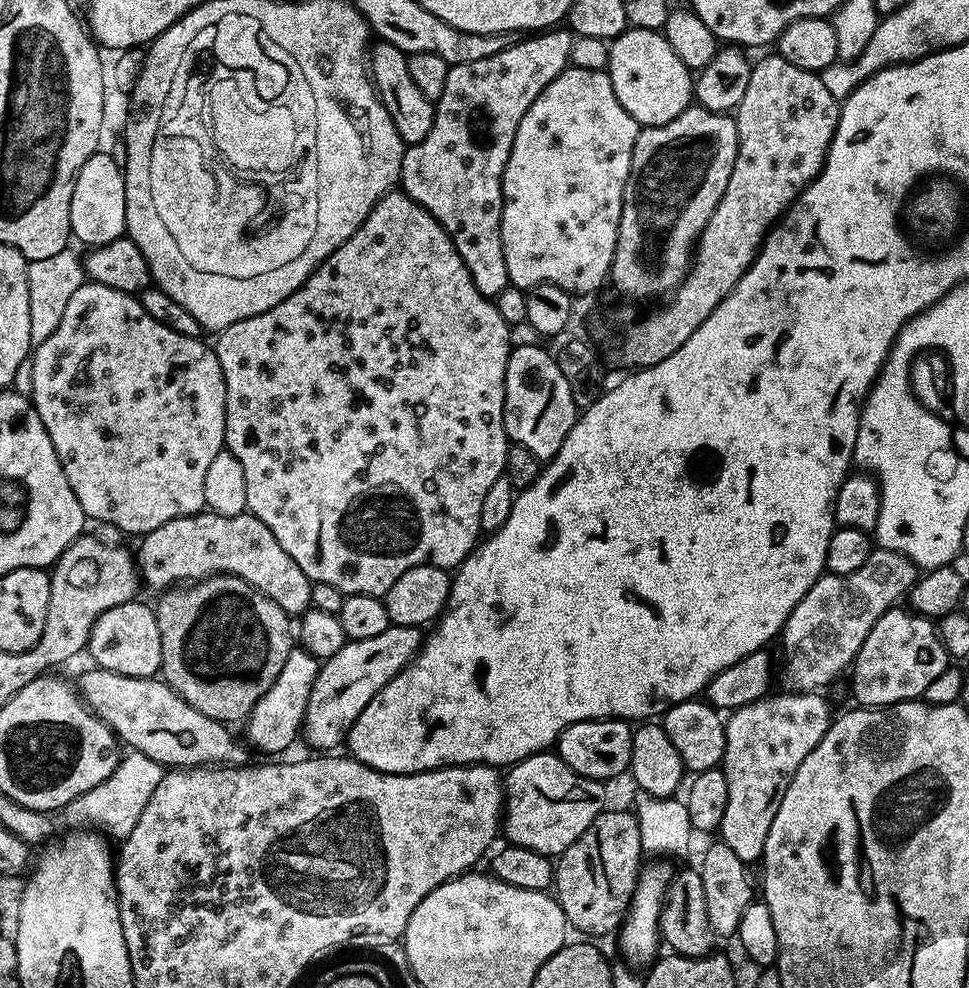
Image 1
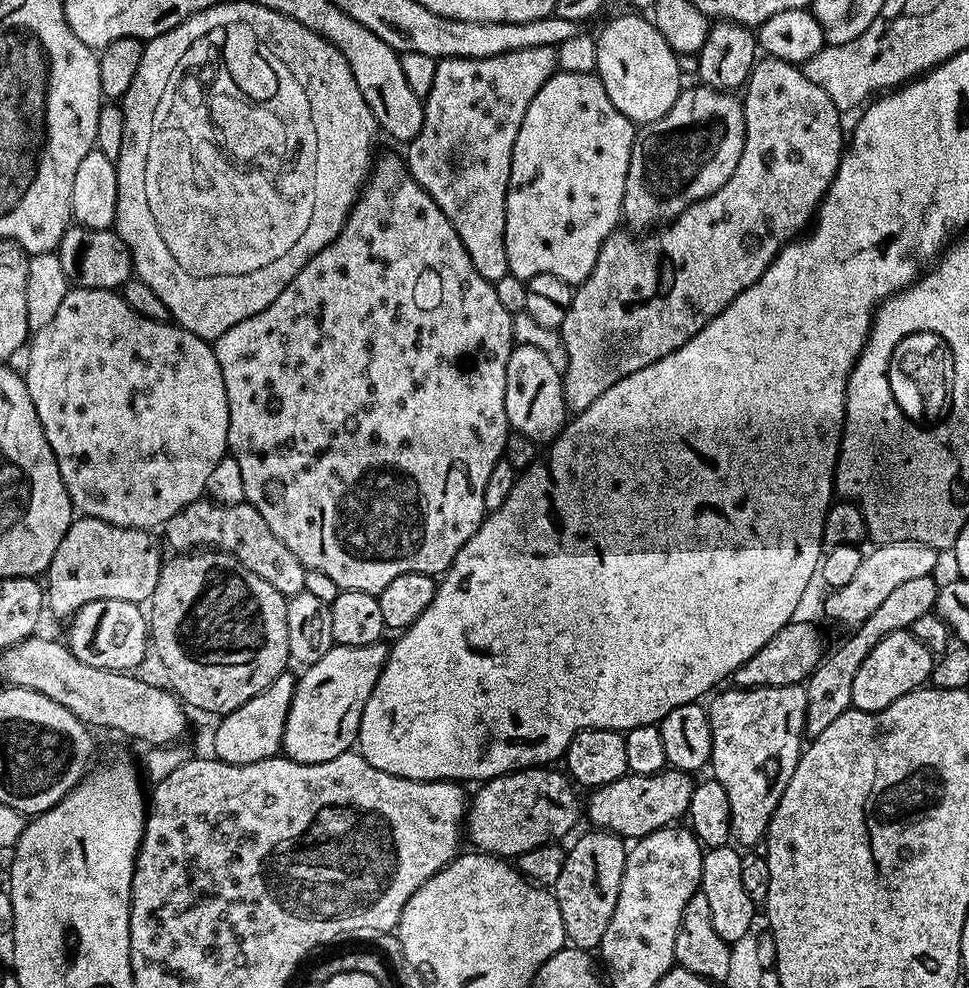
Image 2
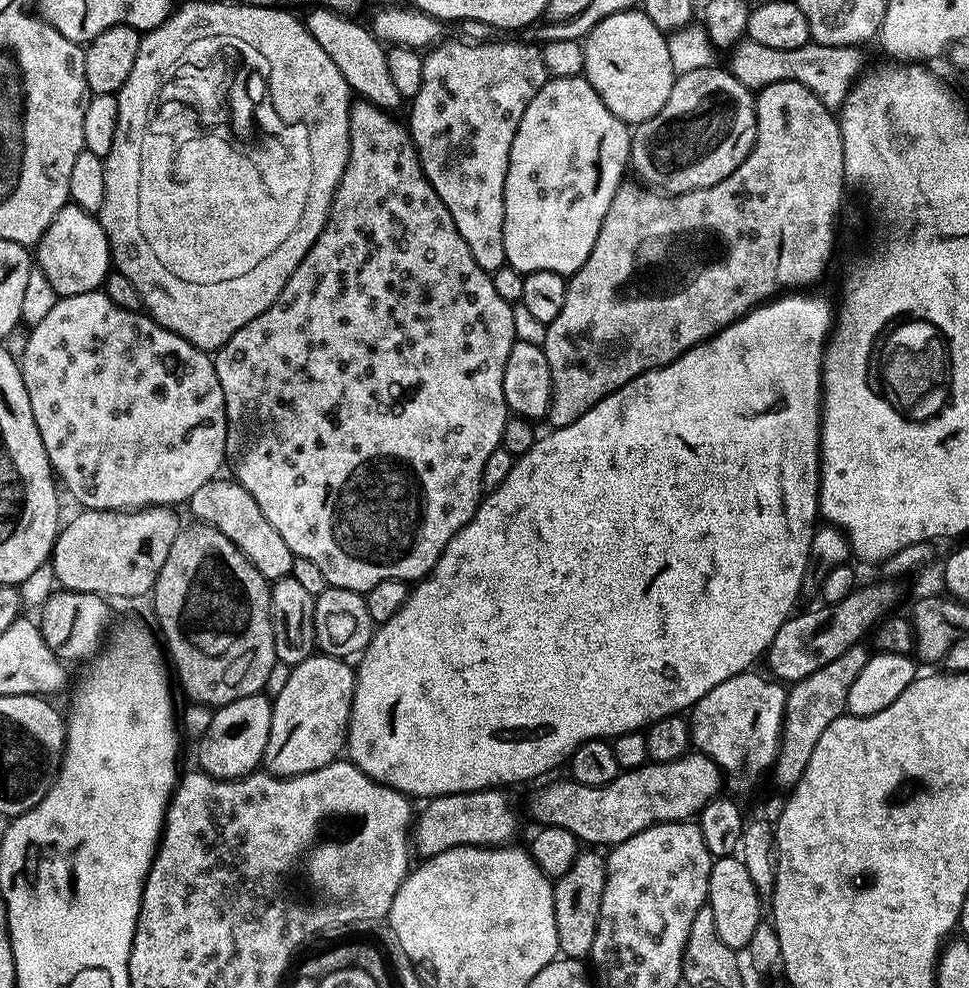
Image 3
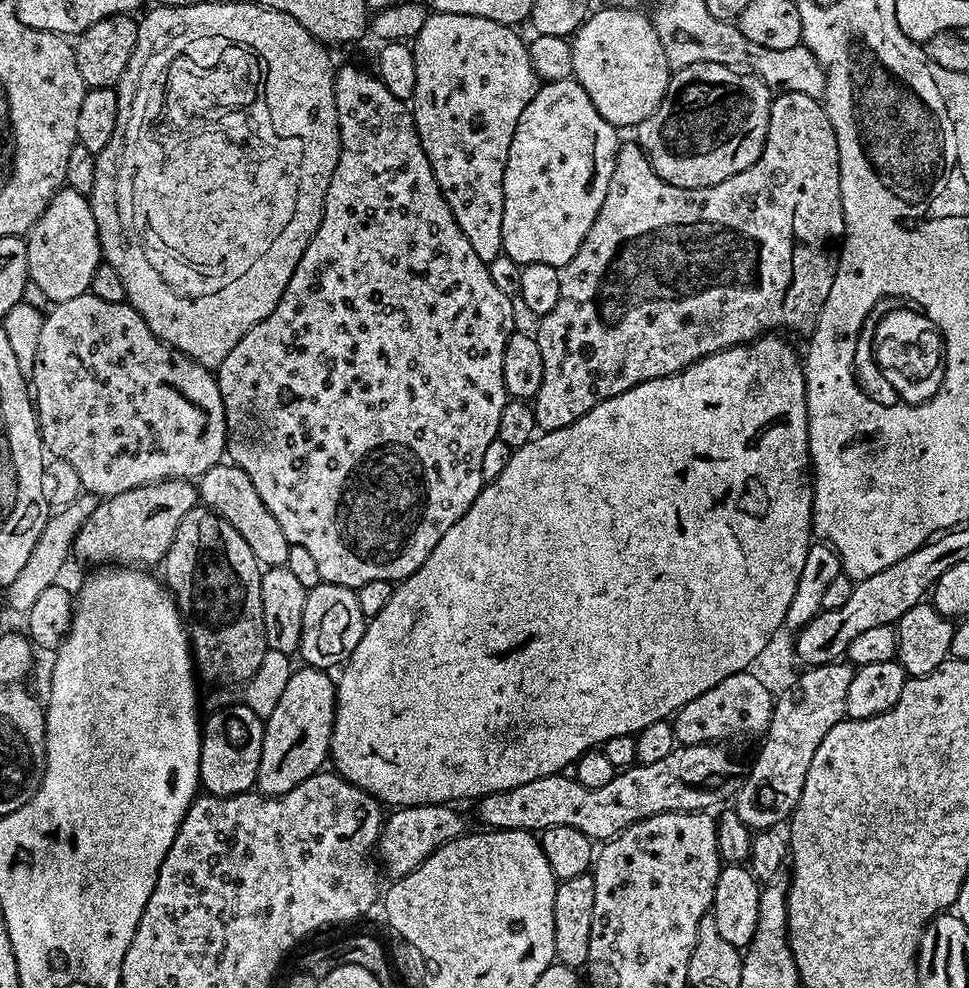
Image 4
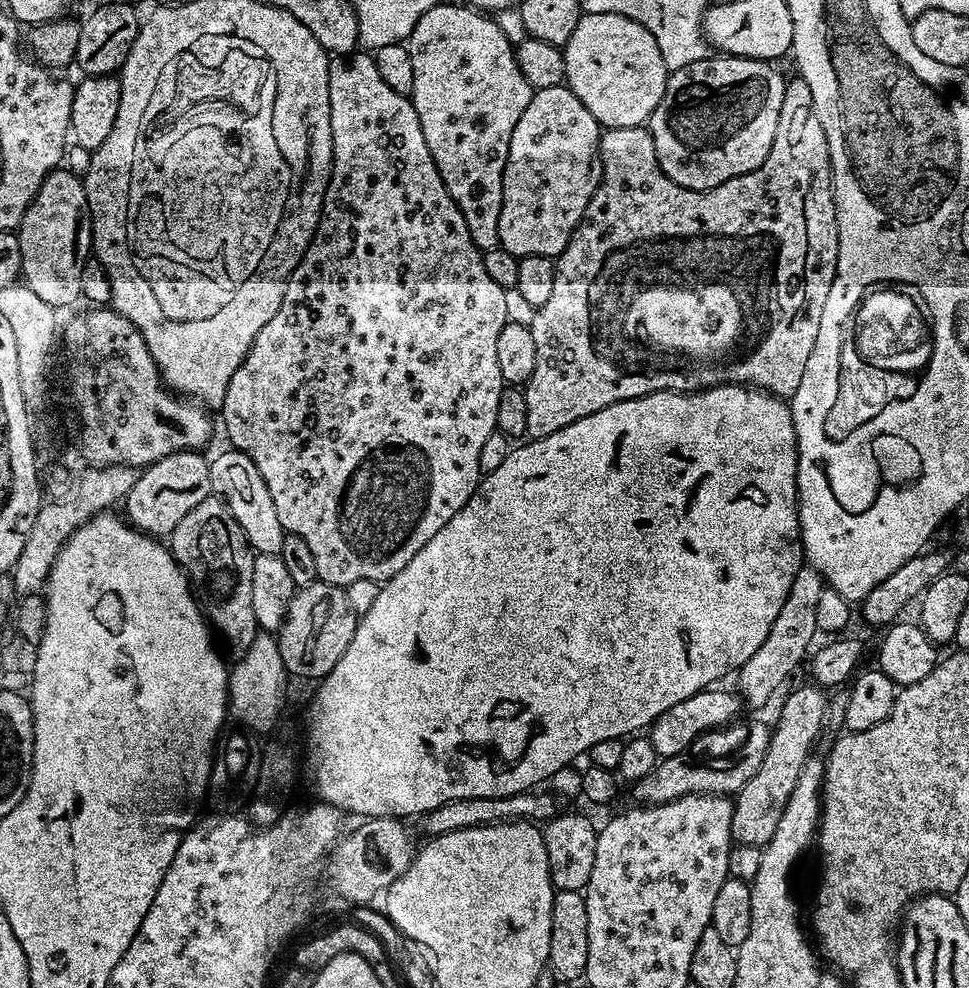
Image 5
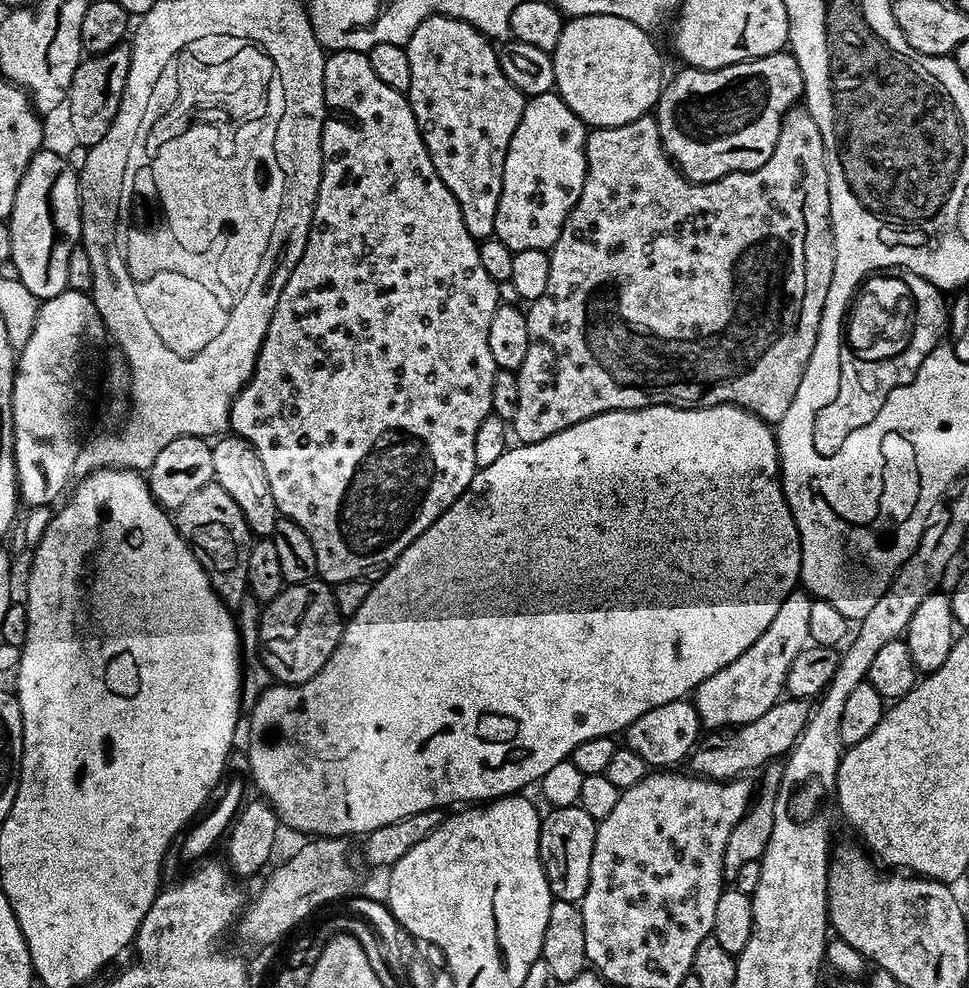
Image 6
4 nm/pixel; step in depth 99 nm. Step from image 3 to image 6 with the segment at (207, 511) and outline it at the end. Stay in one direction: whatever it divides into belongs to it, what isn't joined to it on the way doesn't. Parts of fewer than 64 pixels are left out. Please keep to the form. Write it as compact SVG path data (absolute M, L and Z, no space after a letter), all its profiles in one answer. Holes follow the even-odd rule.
M224 434L212 444L214 454L214 480L238 502L238 510L246 518L248 528L253 537L268 538L276 528L278 513L274 494L270 494L270 481L266 478L266 470L262 470L262 458L241 436L235 434Z

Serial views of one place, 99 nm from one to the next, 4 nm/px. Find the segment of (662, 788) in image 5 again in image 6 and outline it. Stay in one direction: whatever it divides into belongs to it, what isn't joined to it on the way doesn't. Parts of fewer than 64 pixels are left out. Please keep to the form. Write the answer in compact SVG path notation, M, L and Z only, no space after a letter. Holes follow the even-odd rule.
M781 698L774 706L770 706L770 710L766 710L766 714L762 714L762 718L754 718L754 722L739 725L734 732L736 737L729 744L720 744L717 748L697 747L690 756L691 771L706 780L734 780L745 774L752 774L748 772L755 768L763 769L787 757L800 740L802 730L810 717L812 708L809 701Z

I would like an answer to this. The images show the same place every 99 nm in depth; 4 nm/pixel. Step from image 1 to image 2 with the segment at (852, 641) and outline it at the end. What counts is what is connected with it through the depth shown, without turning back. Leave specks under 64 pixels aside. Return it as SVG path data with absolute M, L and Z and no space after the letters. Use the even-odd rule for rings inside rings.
M891 540L885 544L877 544L875 547L864 552L862 566L854 573L854 579L846 582L846 586L833 588L827 593L824 600L824 612L836 624L841 624L847 630L859 628L874 610L878 610L881 604L901 582L907 582L910 578L926 578L933 575L937 570L937 549L929 544L914 542L913 540Z

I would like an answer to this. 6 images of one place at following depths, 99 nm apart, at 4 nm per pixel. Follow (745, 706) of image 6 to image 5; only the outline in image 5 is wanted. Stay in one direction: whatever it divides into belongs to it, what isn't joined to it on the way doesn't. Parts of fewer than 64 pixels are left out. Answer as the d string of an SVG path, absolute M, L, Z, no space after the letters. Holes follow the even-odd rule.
M801 566L794 574L794 582L790 586L790 594L778 614L774 618L774 626L766 634L766 642L758 646L758 650L738 669L740 676L739 695L743 703L752 708L760 708L776 692L776 687L799 666L805 663L812 639L818 636L818 594L826 586L826 581L820 572L811 566ZM812 644L812 645L811 645ZM809 647L809 648L808 648ZM805 655L805 656L804 656ZM804 660L804 661L803 661Z

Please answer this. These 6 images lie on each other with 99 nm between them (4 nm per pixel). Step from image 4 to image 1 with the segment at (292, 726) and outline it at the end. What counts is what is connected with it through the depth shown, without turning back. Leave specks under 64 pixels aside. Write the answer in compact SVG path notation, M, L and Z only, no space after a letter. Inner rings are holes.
M392 624L374 638L348 640L329 660L320 665L314 690L310 690L310 702L306 706L303 739L308 739L316 750L336 750L345 743L348 731L354 726L358 714L366 710L370 698L386 686L403 670L412 657L420 651L422 632L419 628Z

